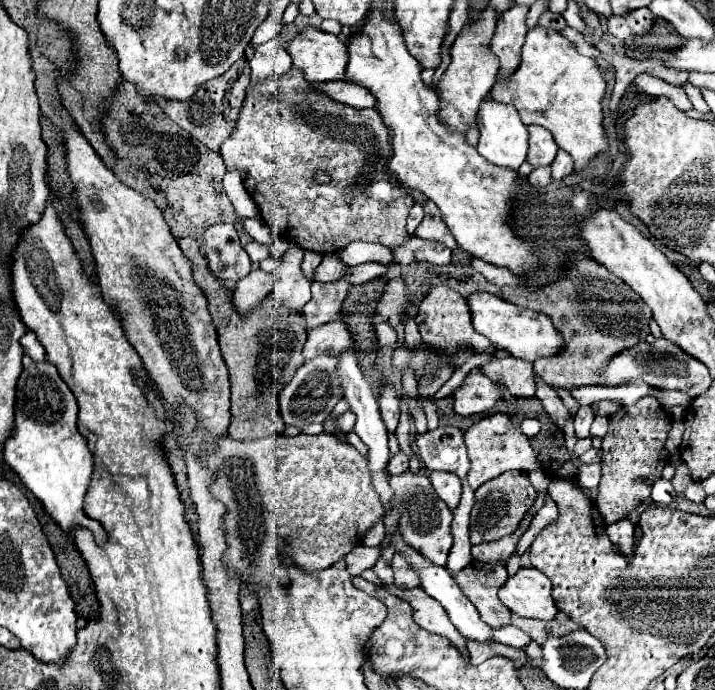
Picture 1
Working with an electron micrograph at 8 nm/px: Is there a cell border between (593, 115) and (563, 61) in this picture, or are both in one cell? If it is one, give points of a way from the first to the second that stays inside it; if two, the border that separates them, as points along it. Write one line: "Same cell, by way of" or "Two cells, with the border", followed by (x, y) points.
Same cell, by way of (571, 68)

